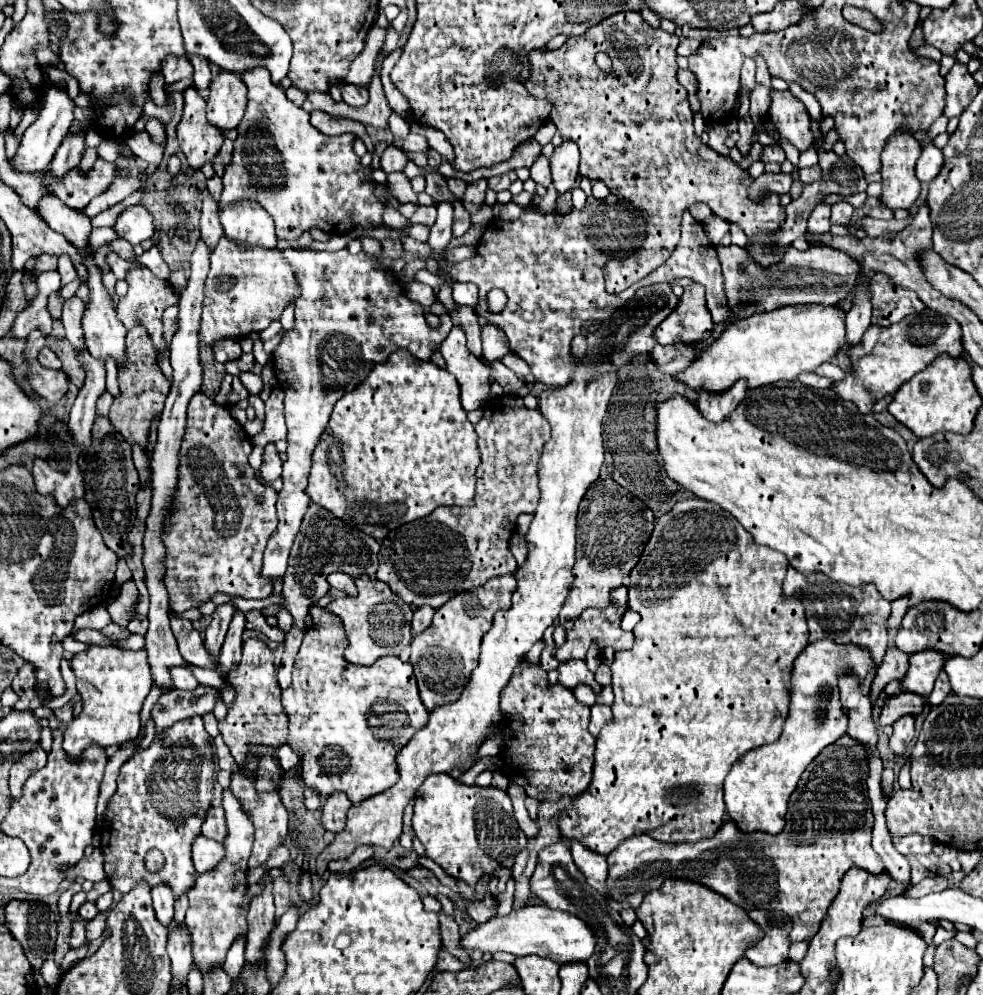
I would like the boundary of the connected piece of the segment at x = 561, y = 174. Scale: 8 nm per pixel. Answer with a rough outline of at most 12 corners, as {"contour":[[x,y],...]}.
{"contour":[[563,142],[551,156],[557,194],[573,190],[579,148]]}

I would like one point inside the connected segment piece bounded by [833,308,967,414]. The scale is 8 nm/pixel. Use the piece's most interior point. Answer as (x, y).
(887, 357)

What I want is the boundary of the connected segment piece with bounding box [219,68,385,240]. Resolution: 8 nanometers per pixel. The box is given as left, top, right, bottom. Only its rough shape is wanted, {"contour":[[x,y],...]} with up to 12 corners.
{"contour":[[267,68],[239,76],[223,204],[279,240],[381,224],[353,134],[325,136]]}

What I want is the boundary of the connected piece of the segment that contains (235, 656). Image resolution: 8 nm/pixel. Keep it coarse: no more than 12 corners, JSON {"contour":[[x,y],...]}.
{"contour":[[237,610],[221,648],[223,674],[239,666],[245,614]]}

